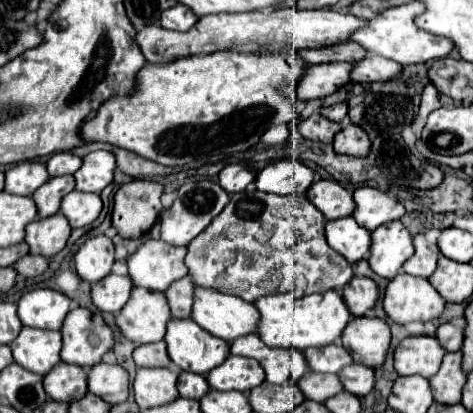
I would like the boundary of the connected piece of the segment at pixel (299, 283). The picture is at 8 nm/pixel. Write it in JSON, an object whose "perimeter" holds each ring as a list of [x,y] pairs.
{"perimeter":[[[232,193],[224,211],[212,219],[212,223],[190,241],[186,267],[198,287],[214,289],[220,293],[232,293],[248,303],[266,295],[294,293],[296,297],[310,293],[324,293],[328,289],[342,289],[352,277],[352,265],[336,253],[324,235],[326,219],[306,195],[272,195],[272,193]]]}

